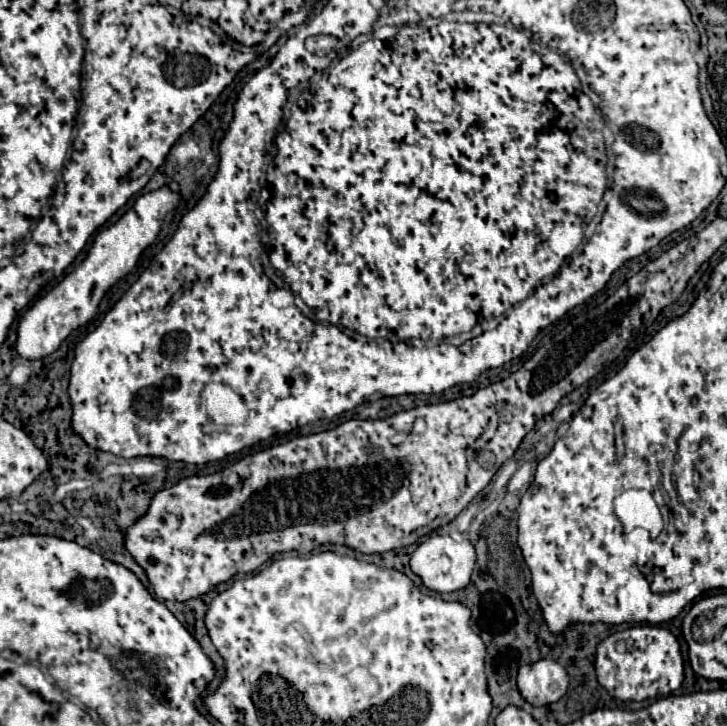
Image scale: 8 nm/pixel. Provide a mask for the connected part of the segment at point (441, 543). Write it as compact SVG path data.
M429 536L429 540L425 540L413 554L411 558L411 570L421 576L423 584L429 590L435 592L455 592L461 590L469 584L473 568L477 564L477 554L475 554L475 546L467 540L453 540L451 536Z

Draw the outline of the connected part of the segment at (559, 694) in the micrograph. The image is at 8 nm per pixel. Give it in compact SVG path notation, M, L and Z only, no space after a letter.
M543 658L519 668L517 690L531 706L553 704L567 694L567 688L567 670L555 660Z

